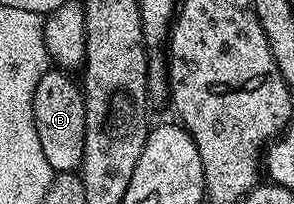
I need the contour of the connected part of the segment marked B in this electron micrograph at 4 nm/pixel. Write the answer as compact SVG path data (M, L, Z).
M57 67L46 70L36 83L32 99L32 115L36 123L36 135L40 135L40 147L44 147L44 159L55 173L73 173L81 170L84 155L84 127L86 126L86 104L82 98L79 82L69 72Z

